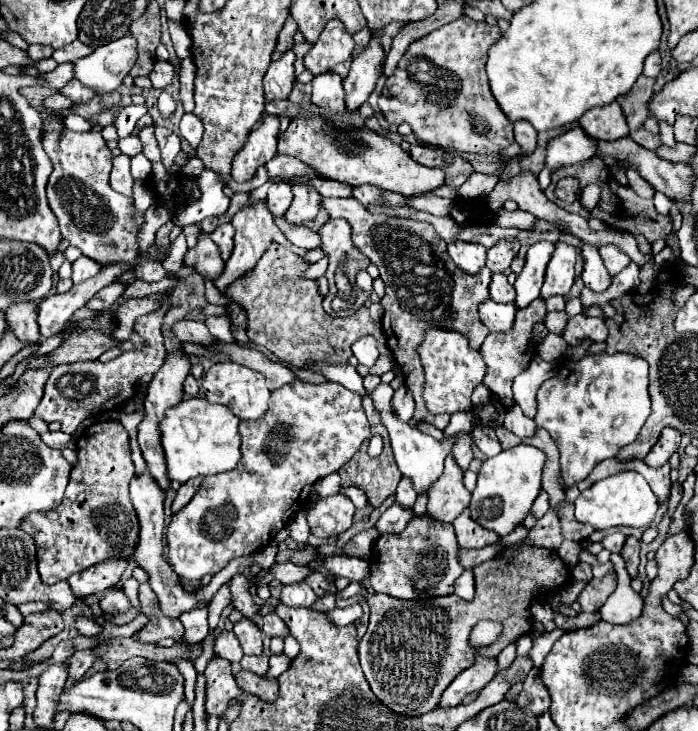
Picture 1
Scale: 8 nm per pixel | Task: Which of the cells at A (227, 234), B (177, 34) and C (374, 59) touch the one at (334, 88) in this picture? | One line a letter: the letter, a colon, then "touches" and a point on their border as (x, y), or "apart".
A: apart
B: apart
C: touches (344, 94)

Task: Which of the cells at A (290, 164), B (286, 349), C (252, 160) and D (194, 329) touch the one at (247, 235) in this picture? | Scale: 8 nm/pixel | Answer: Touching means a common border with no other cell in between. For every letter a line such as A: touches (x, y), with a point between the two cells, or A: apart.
A: apart
B: touches (255, 263)
C: apart
D: apart

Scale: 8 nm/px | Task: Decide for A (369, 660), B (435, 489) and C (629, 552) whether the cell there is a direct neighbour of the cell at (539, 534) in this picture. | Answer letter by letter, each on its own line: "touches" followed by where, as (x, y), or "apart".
A: touches (540, 546)
B: apart
C: apart

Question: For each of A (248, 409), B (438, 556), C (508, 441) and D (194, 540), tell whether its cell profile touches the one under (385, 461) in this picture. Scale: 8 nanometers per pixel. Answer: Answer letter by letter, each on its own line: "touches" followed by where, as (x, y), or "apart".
A: apart
B: apart
C: apart
D: touches (366, 416)

